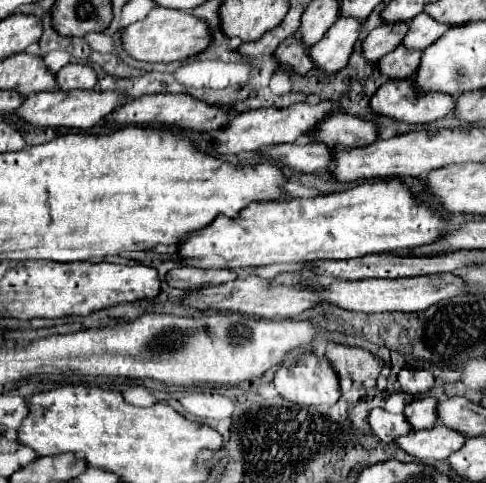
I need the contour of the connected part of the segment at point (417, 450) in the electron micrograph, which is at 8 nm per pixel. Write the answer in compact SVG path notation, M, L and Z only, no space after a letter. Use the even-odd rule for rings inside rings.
M436 424L428 430L414 430L396 438L396 444L418 460L446 460L450 454L460 450L464 442L466 438L460 432L454 432L444 424Z

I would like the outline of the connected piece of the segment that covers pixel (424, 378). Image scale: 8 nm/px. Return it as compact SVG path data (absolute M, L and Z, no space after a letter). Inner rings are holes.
M402 368L398 374L400 388L406 394L424 394L434 386L434 376L428 370L414 370L414 368Z

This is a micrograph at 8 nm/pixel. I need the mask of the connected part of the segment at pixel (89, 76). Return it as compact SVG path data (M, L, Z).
M66 64L56 74L56 82L60 90L94 90L96 72L86 64Z

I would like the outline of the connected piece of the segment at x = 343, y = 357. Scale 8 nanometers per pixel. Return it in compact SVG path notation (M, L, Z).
M326 344L326 358L334 366L340 378L352 378L356 382L376 380L382 370L382 360L362 348L350 348L342 344Z

